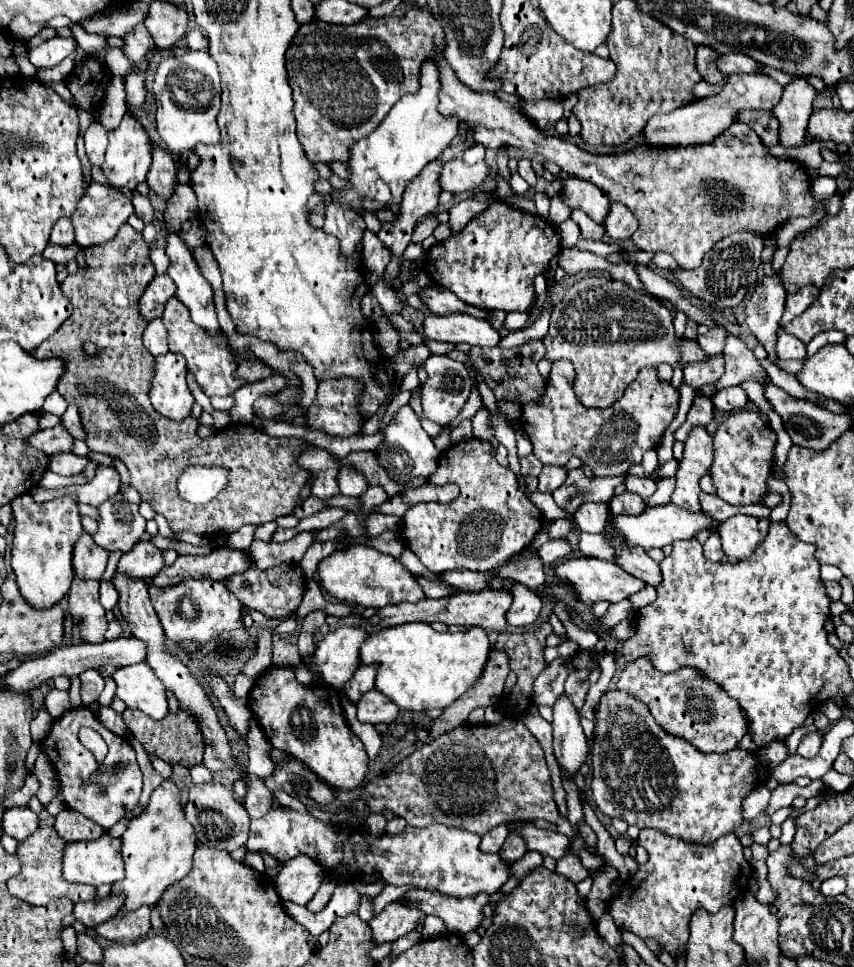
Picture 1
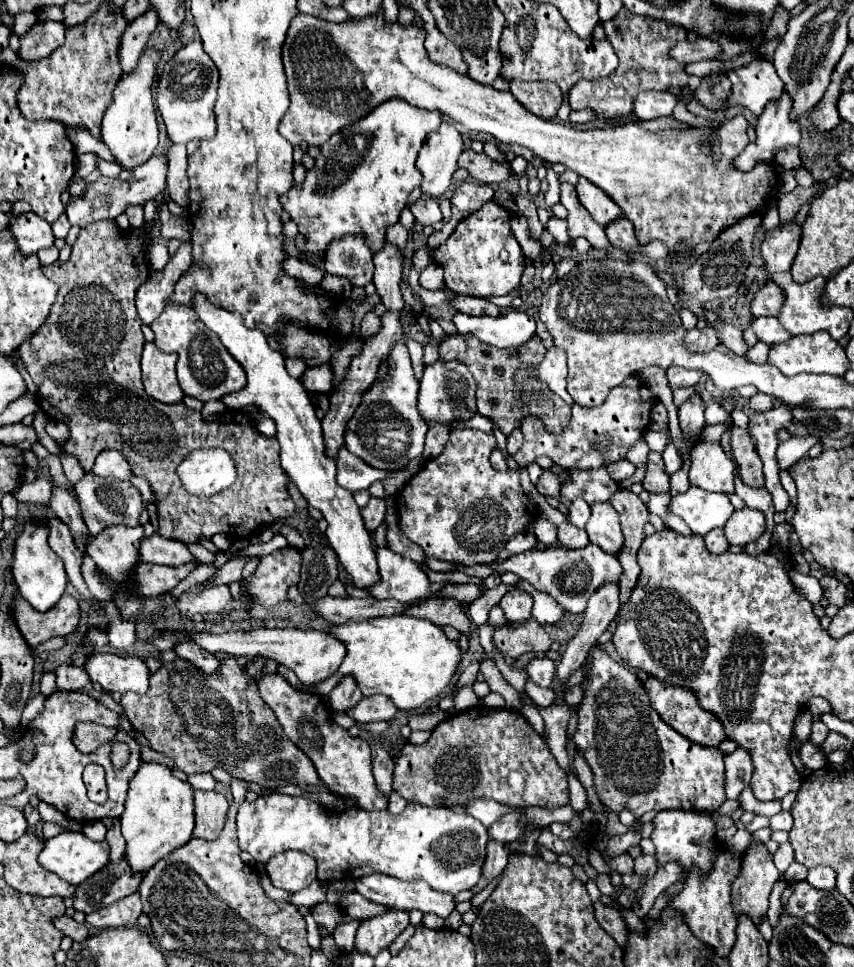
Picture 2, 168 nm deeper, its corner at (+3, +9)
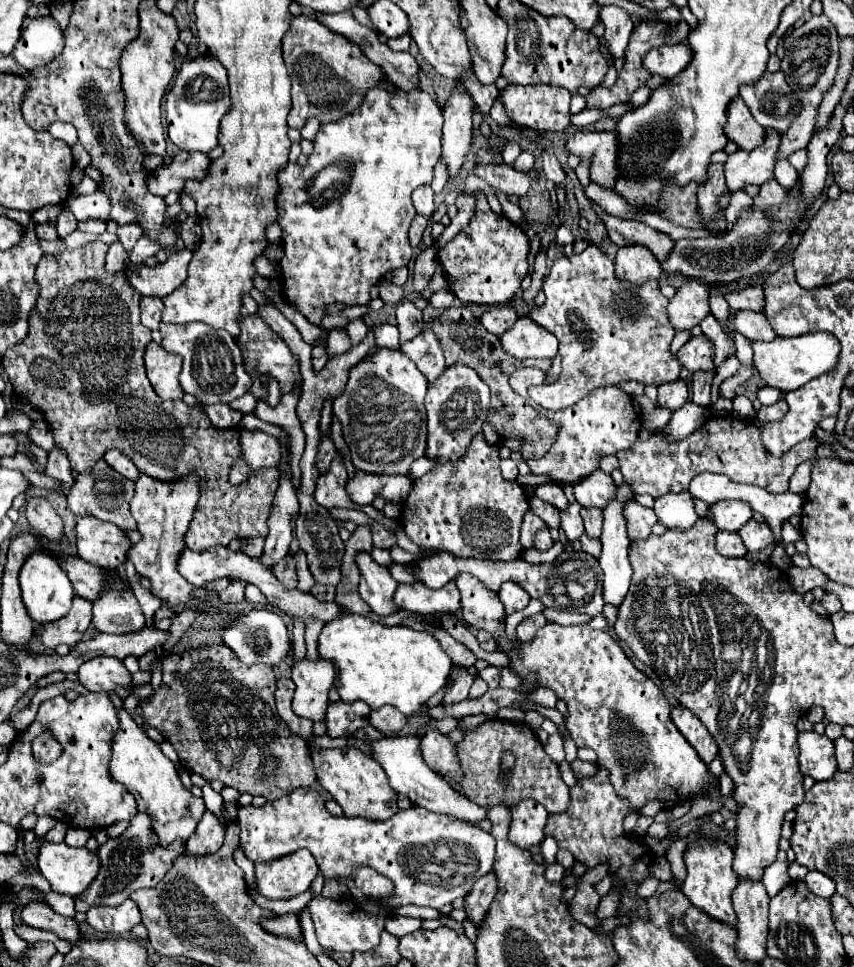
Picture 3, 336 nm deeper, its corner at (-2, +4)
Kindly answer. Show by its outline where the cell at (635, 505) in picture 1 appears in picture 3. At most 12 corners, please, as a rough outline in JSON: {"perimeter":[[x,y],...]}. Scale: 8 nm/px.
{"perimeter":[[625,501],[623,517],[631,541],[647,539],[657,523],[653,509]]}

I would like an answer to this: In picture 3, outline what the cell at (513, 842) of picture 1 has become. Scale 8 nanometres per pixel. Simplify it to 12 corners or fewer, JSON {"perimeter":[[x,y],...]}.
{"perimeter":[[489,871],[465,897],[467,915],[475,925],[485,917],[497,877]]}

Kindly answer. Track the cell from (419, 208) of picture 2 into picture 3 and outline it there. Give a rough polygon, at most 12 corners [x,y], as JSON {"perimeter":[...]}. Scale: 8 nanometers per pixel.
{"perimeter":[[429,185],[413,191],[413,205],[427,219],[437,211]]}

